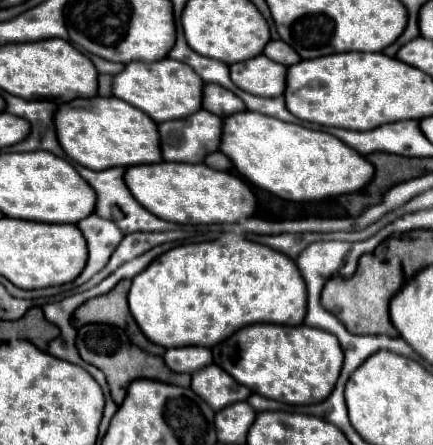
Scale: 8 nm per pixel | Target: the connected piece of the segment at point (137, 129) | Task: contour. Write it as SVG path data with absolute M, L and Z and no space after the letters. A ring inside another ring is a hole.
M117 97L75 99L71 103L59 105L55 115L55 129L63 151L73 161L93 171L163 161L157 123L153 123L143 111L129 107L129 103Z

